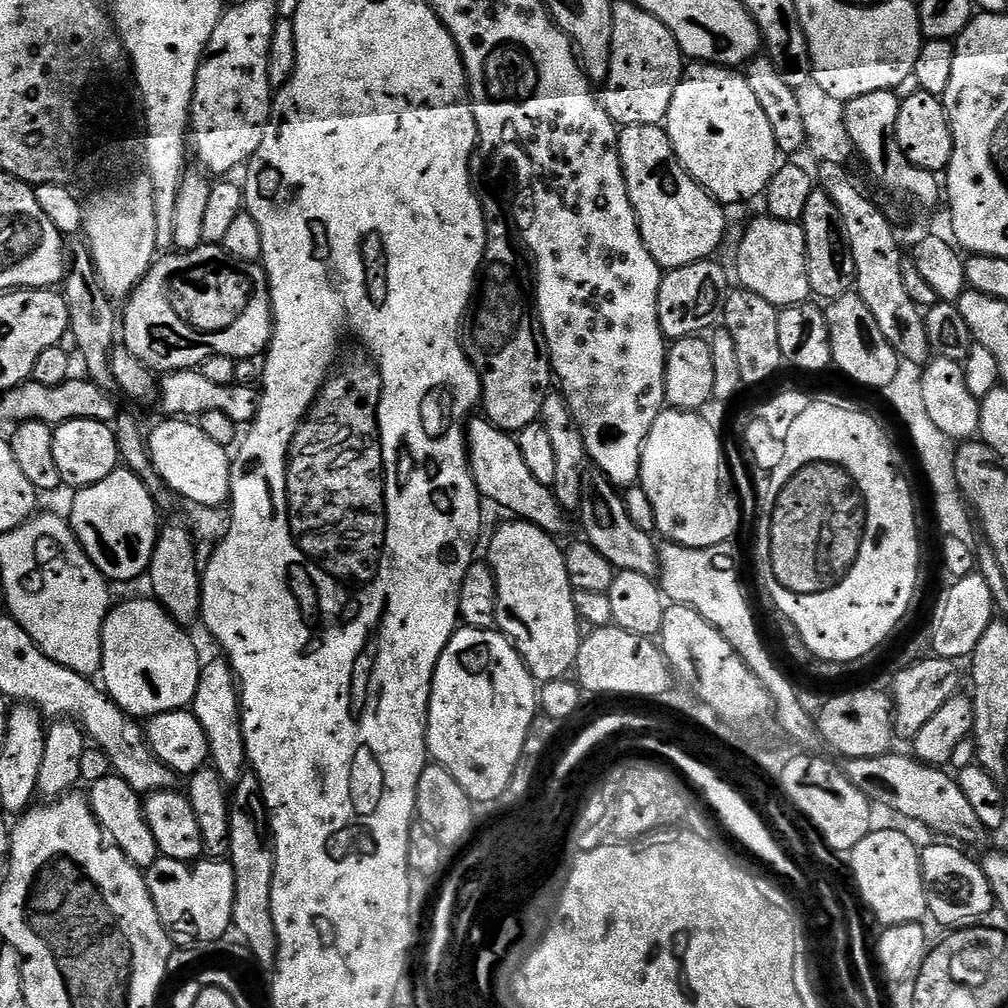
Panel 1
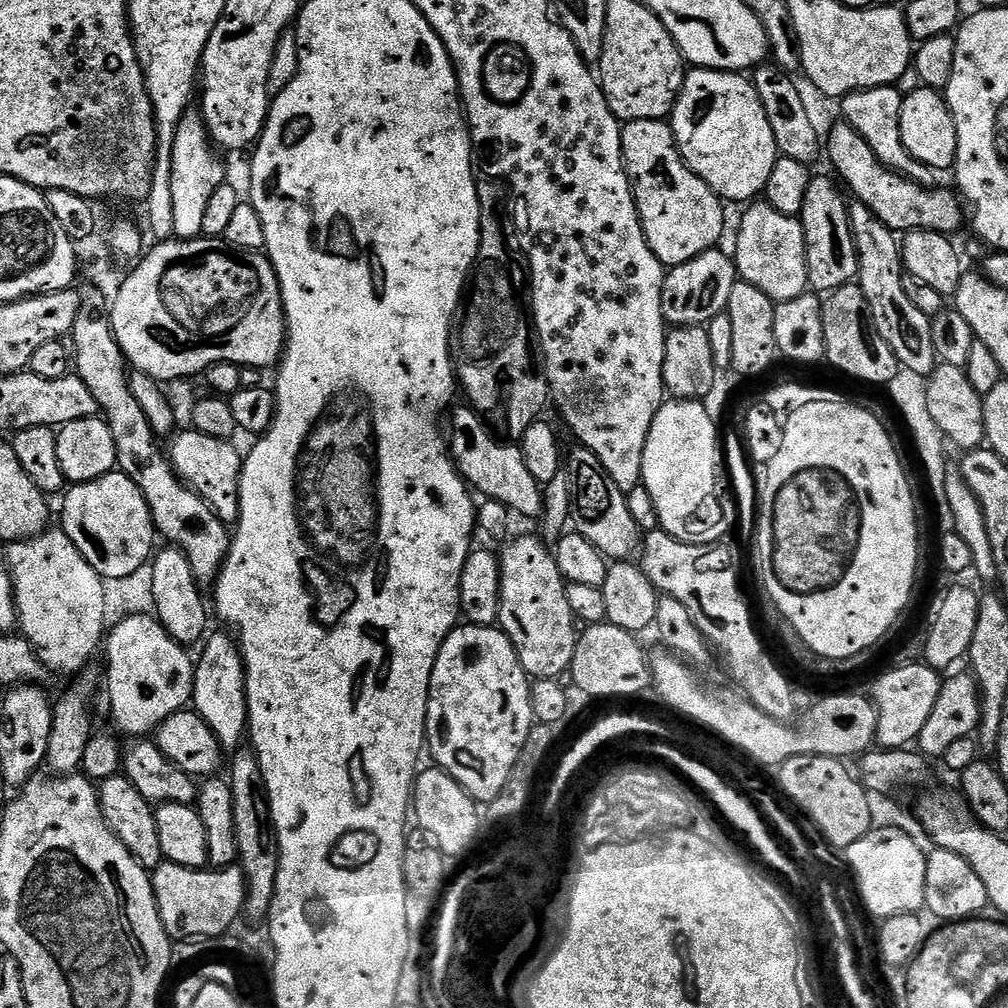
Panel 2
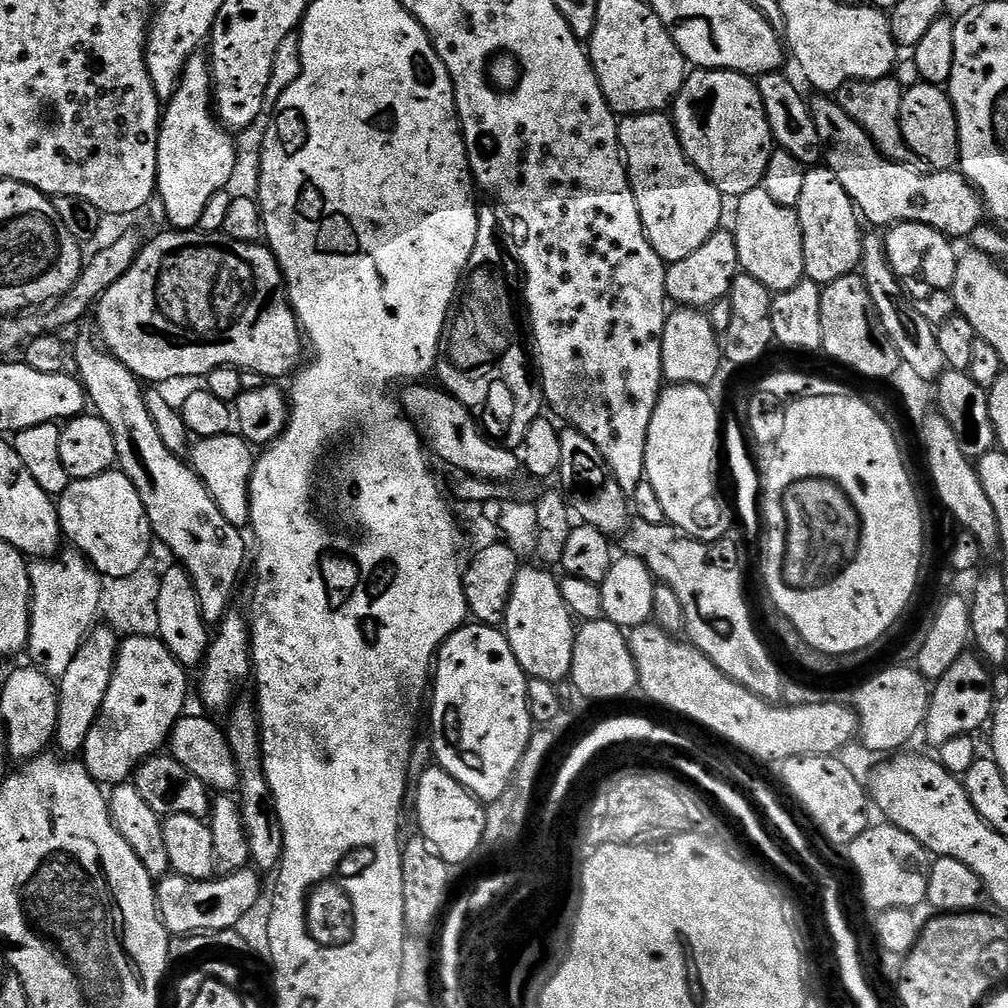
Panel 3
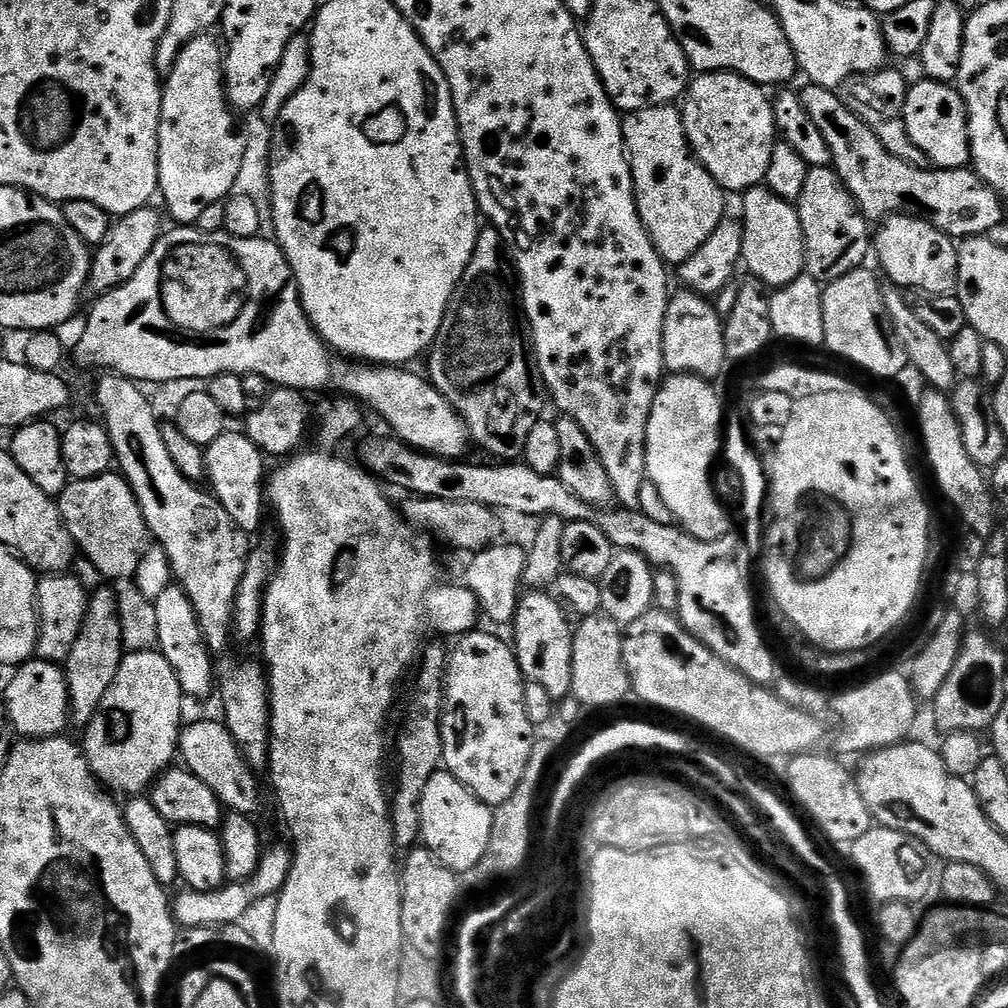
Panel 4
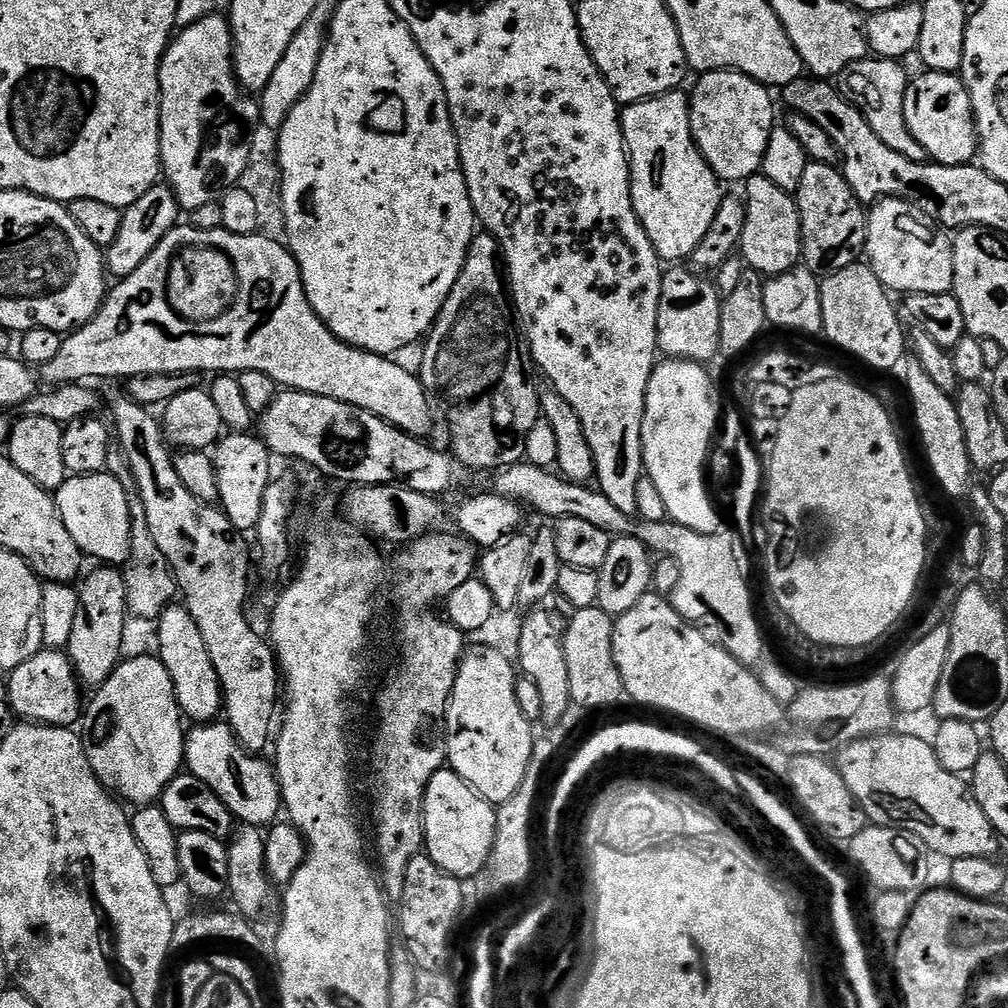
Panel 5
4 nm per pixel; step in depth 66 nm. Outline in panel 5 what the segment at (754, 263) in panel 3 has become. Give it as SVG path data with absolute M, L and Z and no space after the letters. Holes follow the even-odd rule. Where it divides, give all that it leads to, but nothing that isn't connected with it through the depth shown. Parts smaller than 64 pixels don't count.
M762 174L751 176L743 188L746 226L742 230L739 255L751 271L759 272L765 278L786 274L802 260L800 215L795 195L782 190L782 186L774 186L774 182L770 182L770 178Z

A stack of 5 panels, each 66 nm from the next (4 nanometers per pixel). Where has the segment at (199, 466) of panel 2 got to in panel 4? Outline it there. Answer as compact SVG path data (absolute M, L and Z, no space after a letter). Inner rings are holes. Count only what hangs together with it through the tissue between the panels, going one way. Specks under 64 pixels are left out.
M225 430L216 441L207 446L204 461L208 467L207 483L212 483L211 495L224 507L226 514L230 514L230 518L241 532L255 533L255 528L259 526L260 519L264 516L264 508L266 512L264 453L258 446L254 446L254 442L250 442L250 438L243 431Z

